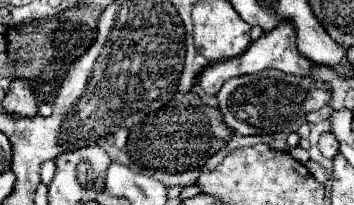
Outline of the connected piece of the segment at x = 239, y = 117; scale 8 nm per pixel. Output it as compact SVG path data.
M276 69L260 71L258 75L242 75L228 79L218 93L220 111L224 115L226 125L240 135L286 133L296 117L300 119L312 111L322 109L330 99L332 91L330 85L326 85L324 81L318 81L314 77L286 75Z

